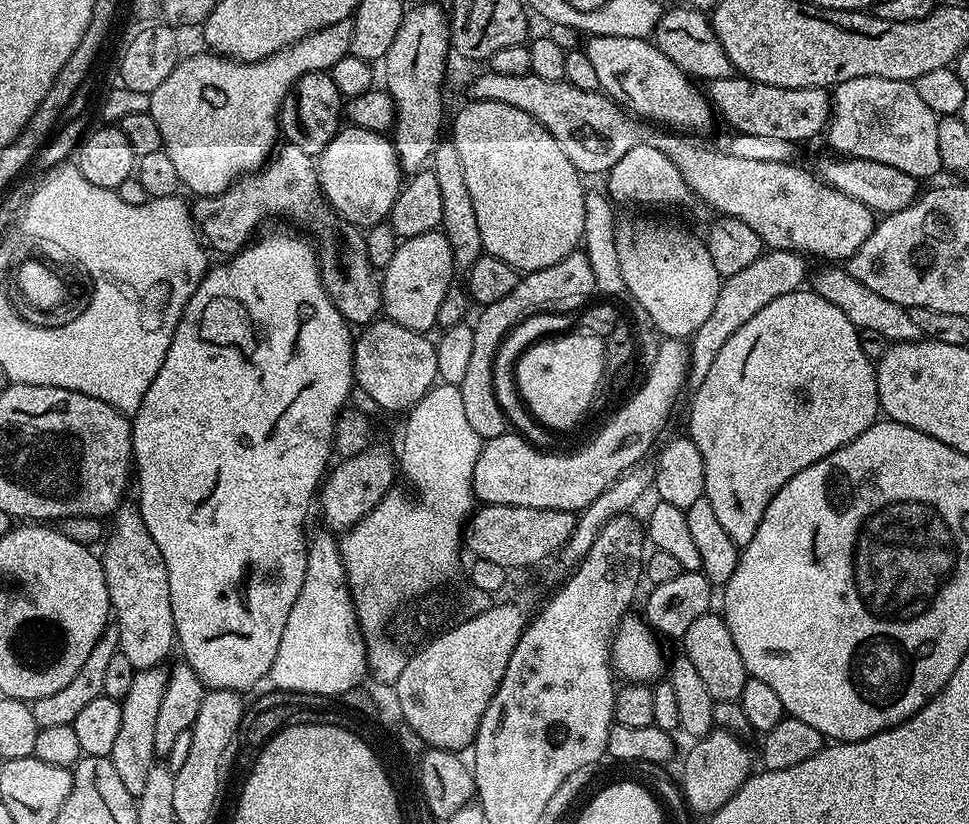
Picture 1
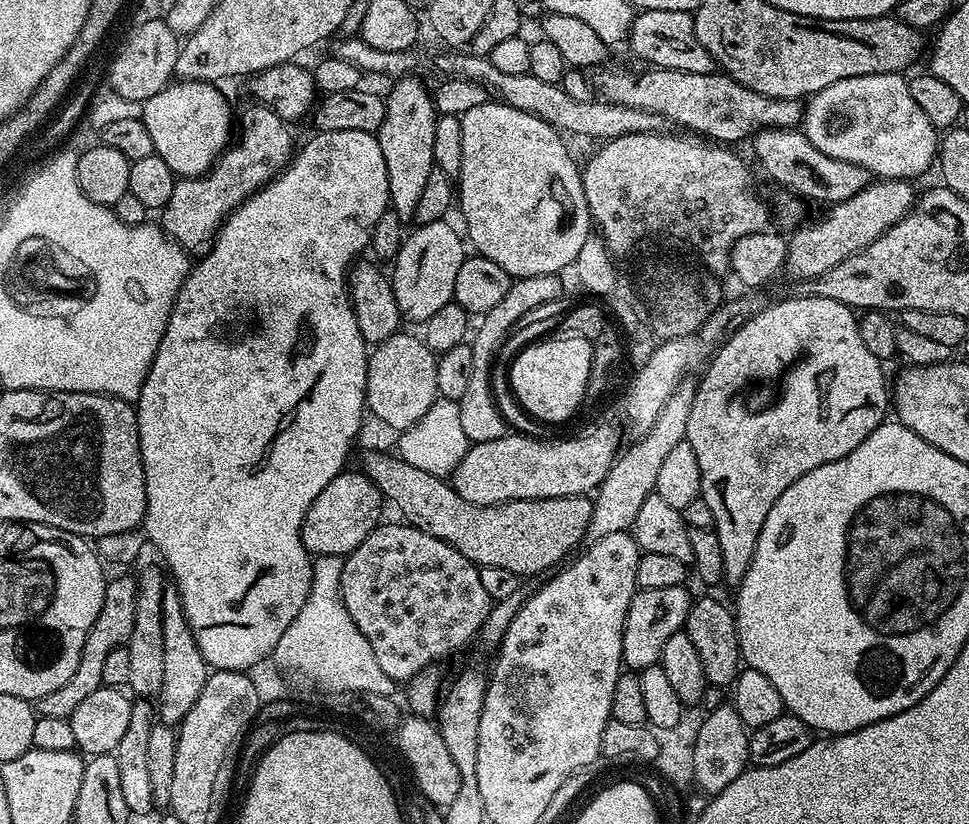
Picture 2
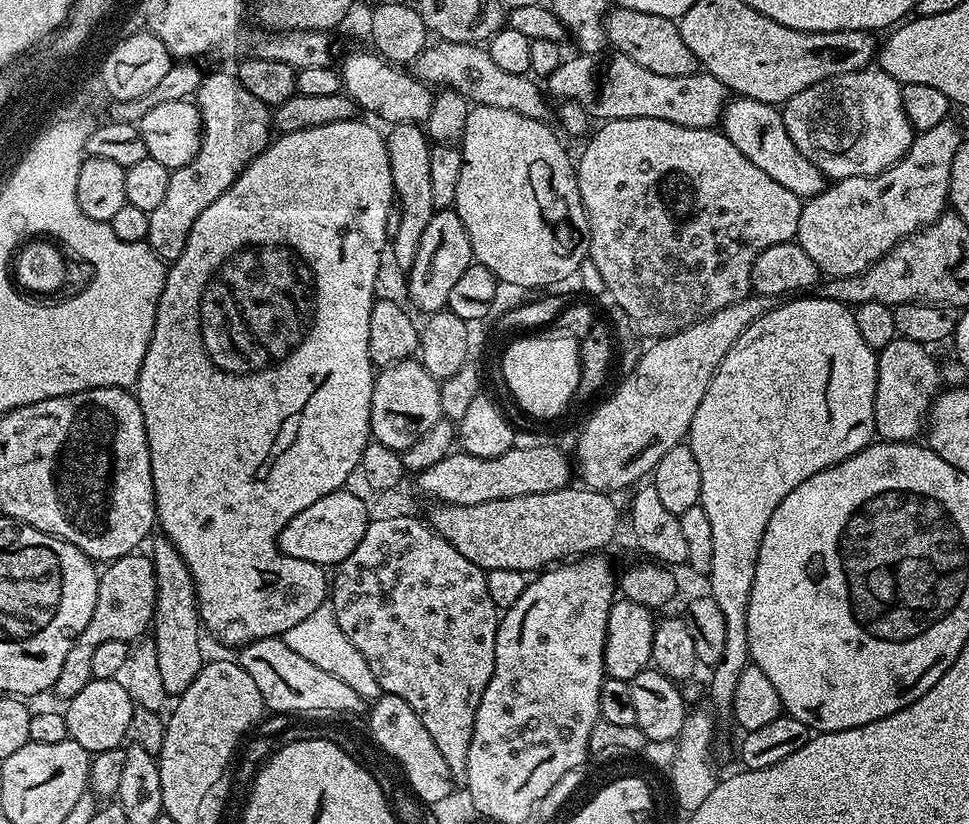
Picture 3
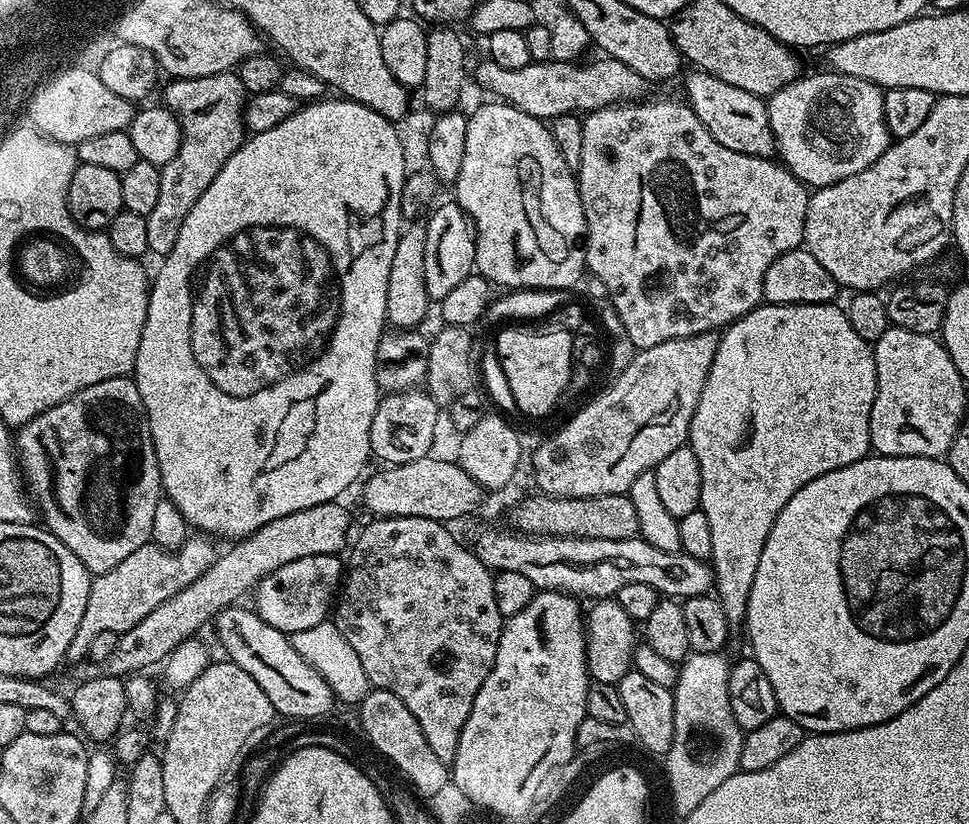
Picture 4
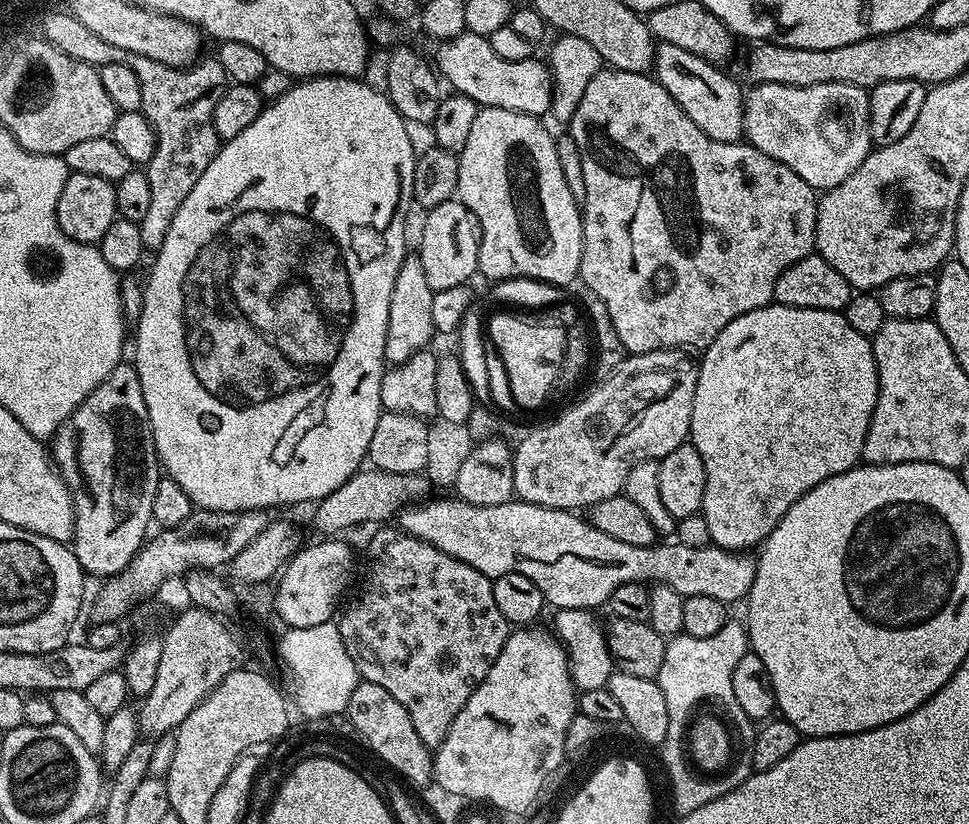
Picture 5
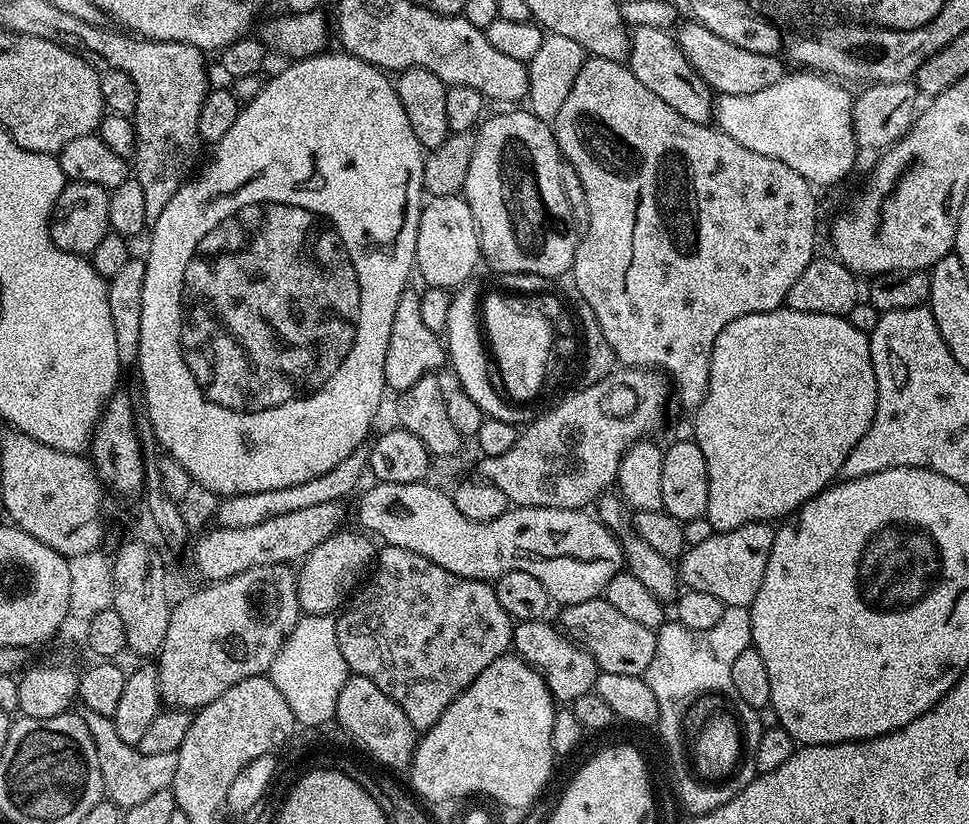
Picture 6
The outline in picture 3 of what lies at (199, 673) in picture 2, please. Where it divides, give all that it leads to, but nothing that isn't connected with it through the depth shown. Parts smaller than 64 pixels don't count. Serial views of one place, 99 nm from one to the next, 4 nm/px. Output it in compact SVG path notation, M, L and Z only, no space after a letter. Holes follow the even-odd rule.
M157 535L151 544L150 555L156 575L156 614L150 625L150 636L158 654L162 686L166 686L169 697L178 698L190 686L190 682L198 678L206 663L206 655L200 649L202 621L196 602L196 583L182 554L178 554L167 536Z

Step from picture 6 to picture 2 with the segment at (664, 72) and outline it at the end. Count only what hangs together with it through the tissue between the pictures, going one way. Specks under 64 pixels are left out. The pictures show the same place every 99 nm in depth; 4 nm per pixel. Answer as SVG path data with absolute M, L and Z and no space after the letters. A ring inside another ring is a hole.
M763 128L756 133L751 144L757 162L770 179L810 202L817 200L823 206L844 202L846 198L854 198L858 190L870 183L870 173L865 168L822 154L822 150L818 150L818 146L811 144L803 131L796 128Z

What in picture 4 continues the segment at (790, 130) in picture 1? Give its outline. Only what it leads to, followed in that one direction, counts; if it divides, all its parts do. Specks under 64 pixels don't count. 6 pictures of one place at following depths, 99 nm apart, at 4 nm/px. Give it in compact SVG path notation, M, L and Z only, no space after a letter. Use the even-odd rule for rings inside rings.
M484 58L476 72L474 68L474 80L476 76L477 82L486 91L493 92L497 101L513 104L526 114L545 122L577 110L587 114L599 108L609 108L612 104L636 102L645 95L643 92L650 88L649 81L644 80L642 74L634 74L630 66L617 60L599 59L593 64L550 59L527 64L522 66L522 70L506 70L498 66L498 62Z

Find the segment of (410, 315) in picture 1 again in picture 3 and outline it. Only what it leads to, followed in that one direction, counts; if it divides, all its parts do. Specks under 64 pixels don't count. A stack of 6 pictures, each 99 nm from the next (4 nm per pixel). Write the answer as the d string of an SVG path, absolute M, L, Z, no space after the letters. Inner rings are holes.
M437 210L430 218L430 226L426 226L422 234L422 242L418 242L418 254L414 254L414 262L407 273L408 296L413 306L423 314L445 311L450 289L473 263L470 238L466 226L462 226L462 218L458 218L455 210Z

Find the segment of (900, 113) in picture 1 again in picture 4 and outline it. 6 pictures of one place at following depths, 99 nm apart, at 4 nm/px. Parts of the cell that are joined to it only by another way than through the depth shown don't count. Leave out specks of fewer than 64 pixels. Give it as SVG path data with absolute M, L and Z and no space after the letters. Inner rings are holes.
M823 70L824 72L816 72L813 76L808 74L801 75L800 79L790 82L782 90L778 90L774 95L767 97L768 117L770 118L770 130L776 139L776 150L779 159L789 172L794 173L802 183L811 186L813 189L825 188L834 182L838 182L842 178L850 178L850 174L858 174L862 170L866 170L866 166L870 166L874 161L884 153L890 143L890 133L884 117L884 92L874 82L866 82L862 78L850 78L846 74L838 74L831 70Z

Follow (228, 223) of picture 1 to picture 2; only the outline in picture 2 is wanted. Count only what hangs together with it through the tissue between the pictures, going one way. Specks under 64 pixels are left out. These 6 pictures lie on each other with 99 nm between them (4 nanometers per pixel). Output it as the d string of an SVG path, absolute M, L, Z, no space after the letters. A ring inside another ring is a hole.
M259 102L253 105L244 112L240 137L229 143L204 175L177 179L170 202L159 213L159 227L178 247L193 250L199 244L207 245L239 204L246 203L259 188L275 180L291 162L294 155L292 132L288 129L291 127L274 110Z

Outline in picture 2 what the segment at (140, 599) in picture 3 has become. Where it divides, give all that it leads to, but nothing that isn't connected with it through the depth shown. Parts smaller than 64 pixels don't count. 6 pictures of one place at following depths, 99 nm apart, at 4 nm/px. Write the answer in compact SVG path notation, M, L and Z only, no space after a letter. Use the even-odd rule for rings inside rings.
M130 575L116 576L107 581L104 586L102 610L98 610L98 618L94 626L90 626L90 634L86 638L86 646L82 650L82 658L78 658L78 668L66 681L66 686L58 686L54 694L46 694L42 699L35 701L34 707L37 716L46 718L68 719L78 710L79 704L94 690L102 686L102 669L106 662L106 654L110 650L127 645L130 634L134 630L134 606L136 605L136 581Z

